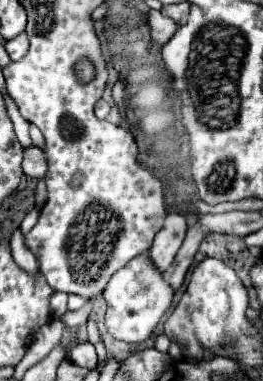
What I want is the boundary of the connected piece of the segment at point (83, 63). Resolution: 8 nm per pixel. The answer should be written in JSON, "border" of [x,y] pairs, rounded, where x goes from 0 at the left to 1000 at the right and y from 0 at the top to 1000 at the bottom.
{"border":[[[308,150],[293,165],[285,165],[285,197],[308,218],[338,218],[361,207],[361,171],[331,155],[331,150]]]}

